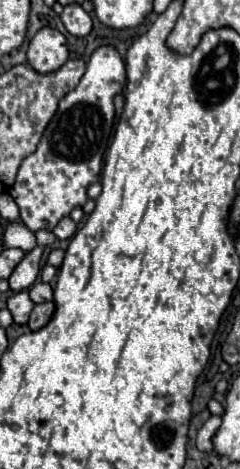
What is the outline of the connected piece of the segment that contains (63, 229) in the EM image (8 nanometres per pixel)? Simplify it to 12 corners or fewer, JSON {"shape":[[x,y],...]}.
{"shape":[[71,218],[55,226],[53,234],[59,240],[67,240],[75,234],[77,224]]}

